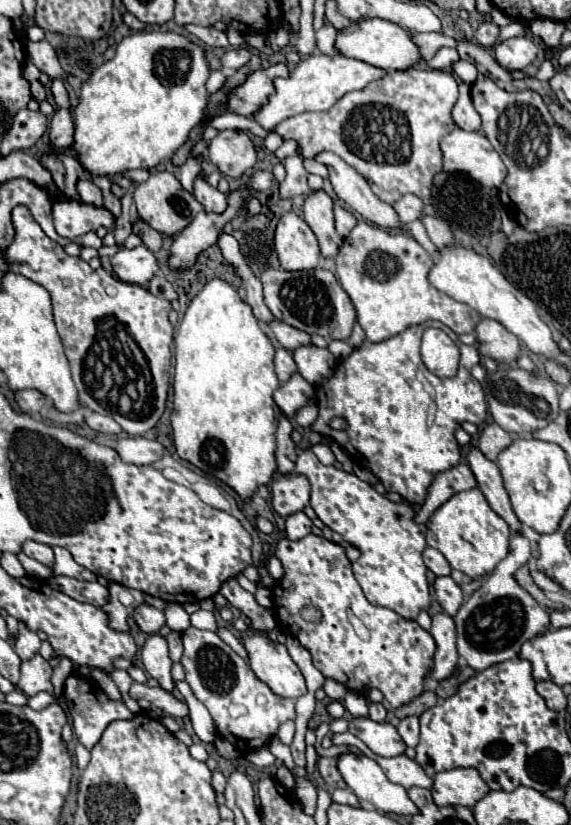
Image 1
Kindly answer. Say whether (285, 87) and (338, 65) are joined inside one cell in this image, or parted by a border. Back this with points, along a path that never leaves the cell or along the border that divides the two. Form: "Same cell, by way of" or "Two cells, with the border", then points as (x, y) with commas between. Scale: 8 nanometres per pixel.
Same cell, by way of (328, 81)

